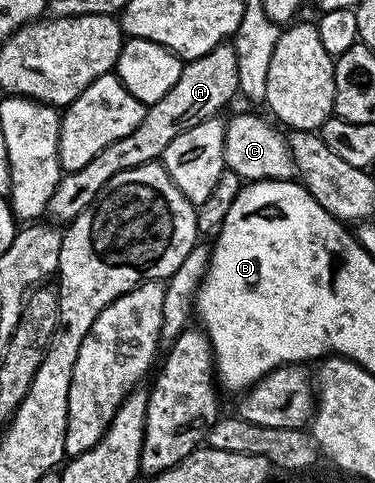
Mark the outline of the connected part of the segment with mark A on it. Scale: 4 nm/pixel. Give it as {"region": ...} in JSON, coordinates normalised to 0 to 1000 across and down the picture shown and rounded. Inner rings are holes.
{"region":[[[616,87],[581,91],[576,99],[557,104],[557,112],[496,126],[483,145],[483,161],[472,161],[461,186],[451,186],[440,203],[395,222],[376,261],[365,261],[355,277],[333,277],[333,286],[280,302],[280,311],[269,311],[269,319],[259,319],[259,327],[248,327],[237,344],[216,344],[216,352],[160,362],[157,381],[141,393],[141,410],[131,410],[123,445],[139,447],[139,458],[200,455],[205,443],[227,437],[248,418],[248,410],[259,410],[291,369],[355,344],[416,337],[432,325],[440,302],[451,302],[451,294],[461,294],[472,277],[493,277],[504,261],[525,261],[525,253],[547,253],[557,244],[584,240],[592,224],[624,199],[629,203],[635,190],[632,112]]]}

